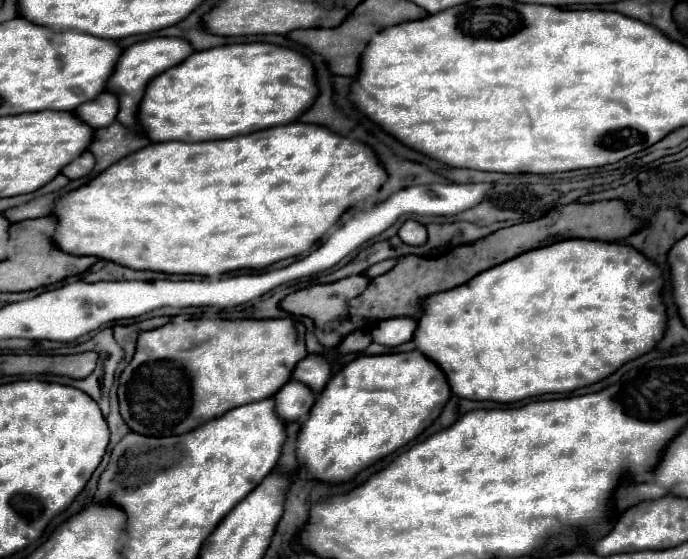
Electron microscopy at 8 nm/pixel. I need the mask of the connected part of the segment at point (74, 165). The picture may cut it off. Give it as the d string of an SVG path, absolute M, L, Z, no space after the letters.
M84 151L76 161L68 163L68 165L62 169L62 173L64 173L68 179L80 179L80 177L88 175L88 173L92 171L92 167L94 167L94 155L92 155L90 151Z

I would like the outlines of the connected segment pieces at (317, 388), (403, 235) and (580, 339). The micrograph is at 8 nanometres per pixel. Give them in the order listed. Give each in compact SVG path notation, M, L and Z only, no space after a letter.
M310 353L306 359L302 359L296 369L292 379L302 381L304 385L308 385L310 389L314 389L314 393L320 393L324 389L324 385L328 383L332 375L332 365L326 357Z
M408 219L402 223L398 237L406 243L406 245L424 245L428 235L426 235L426 227L414 219Z
M564 239L500 263L476 275L468 285L430 295L414 341L416 349L446 373L458 397L512 403L534 393L574 391L606 379L624 363L656 347L668 323L662 289L662 269L632 245Z

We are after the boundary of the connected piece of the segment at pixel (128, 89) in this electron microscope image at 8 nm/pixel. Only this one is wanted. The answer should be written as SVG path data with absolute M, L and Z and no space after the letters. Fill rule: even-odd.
M152 37L152 39L146 39L146 41L140 41L140 43L134 43L134 45L126 47L122 51L122 55L118 57L118 61L116 61L114 73L106 81L106 91L116 95L118 103L120 103L118 121L140 133L140 127L138 127L138 121L136 121L136 111L138 111L138 103L144 95L144 89L146 89L148 81L152 77L164 73L166 69L178 65L180 61L184 61L192 53L194 53L192 45L188 41L176 39L176 37ZM112 89L116 89L116 91L112 91Z

